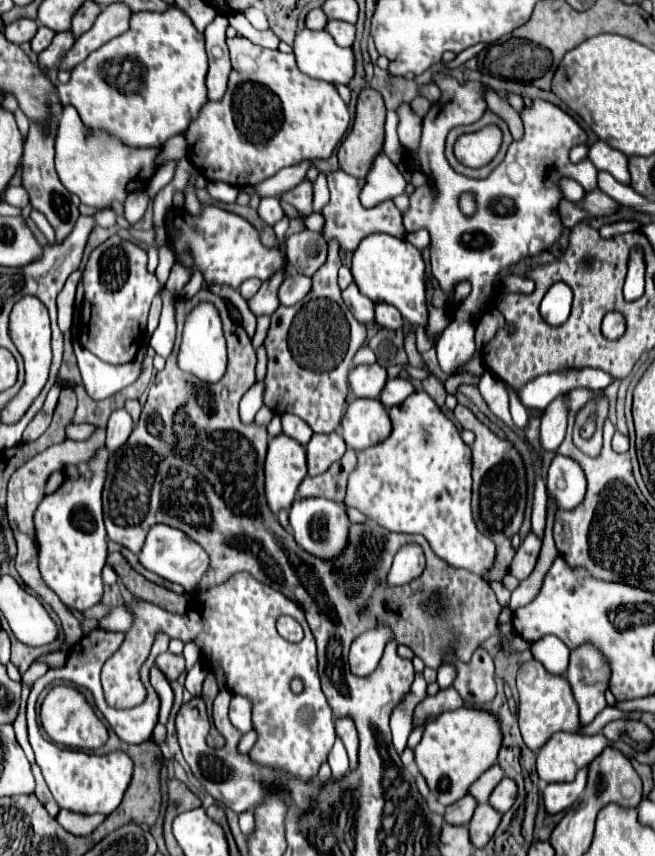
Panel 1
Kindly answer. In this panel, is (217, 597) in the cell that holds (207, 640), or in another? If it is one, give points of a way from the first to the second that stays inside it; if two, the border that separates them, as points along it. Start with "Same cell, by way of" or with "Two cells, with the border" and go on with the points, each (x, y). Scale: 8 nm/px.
Same cell, by way of (216, 643)

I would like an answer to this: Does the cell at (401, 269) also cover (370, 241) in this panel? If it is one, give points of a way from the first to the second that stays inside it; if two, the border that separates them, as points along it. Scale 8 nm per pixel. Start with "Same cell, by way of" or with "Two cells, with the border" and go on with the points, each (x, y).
Same cell, by way of (385, 258)

